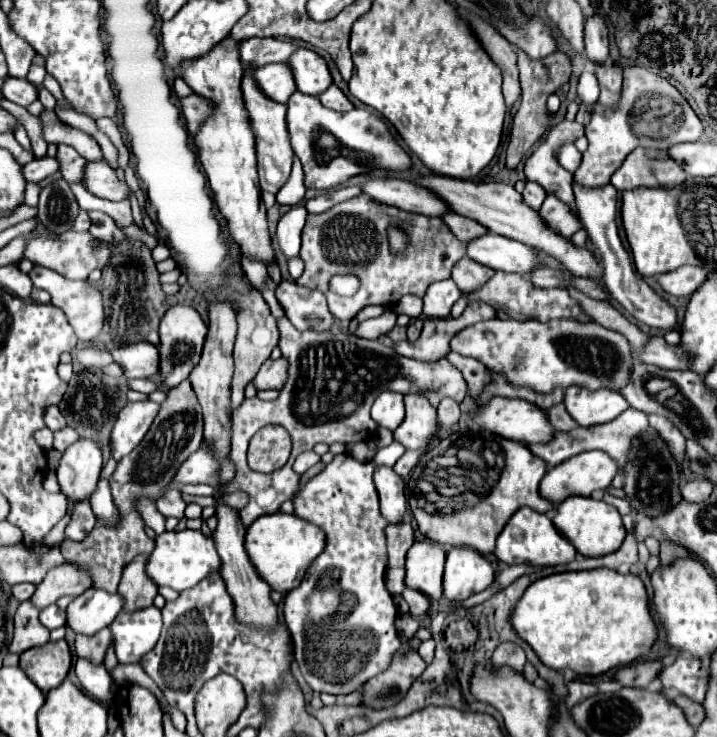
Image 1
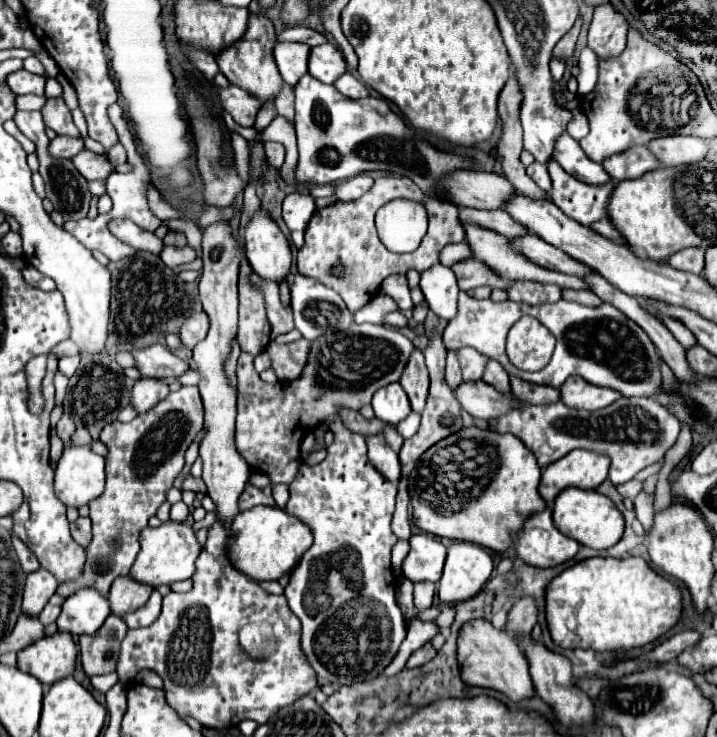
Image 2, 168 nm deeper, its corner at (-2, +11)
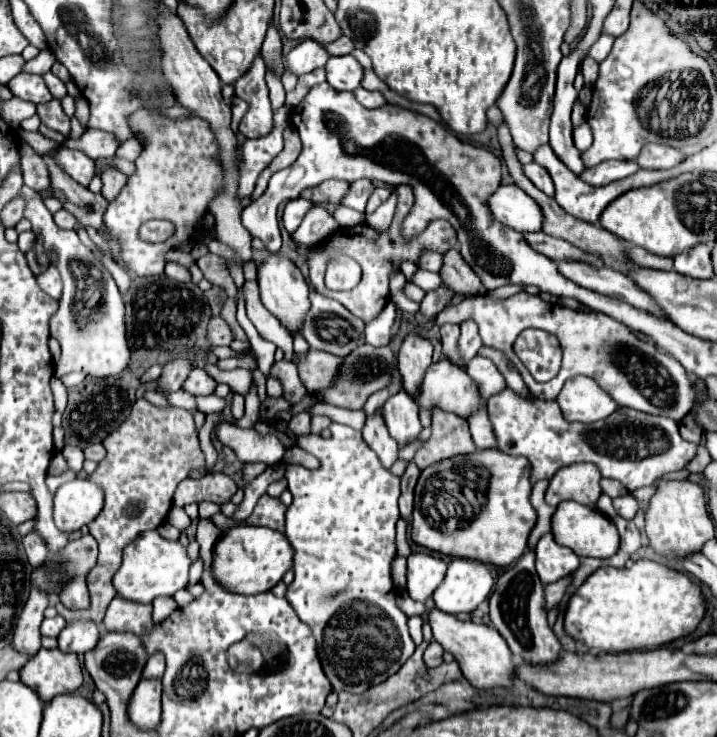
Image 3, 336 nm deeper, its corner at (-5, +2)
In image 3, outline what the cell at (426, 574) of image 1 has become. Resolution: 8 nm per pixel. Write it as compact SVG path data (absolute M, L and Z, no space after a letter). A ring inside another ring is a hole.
M428 552L408 556L408 594L412 600L428 600L446 576L446 562Z

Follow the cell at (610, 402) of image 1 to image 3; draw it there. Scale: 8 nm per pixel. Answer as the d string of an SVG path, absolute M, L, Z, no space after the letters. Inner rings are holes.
M576 376L568 380L558 394L556 402L566 420L570 422L596 422L608 418L618 404L592 380L586 376Z

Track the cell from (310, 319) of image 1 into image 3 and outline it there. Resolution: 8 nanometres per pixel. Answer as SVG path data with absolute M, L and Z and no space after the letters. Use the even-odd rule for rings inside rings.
M310 292L310 310L304 316L302 322L302 336L304 340L310 344L310 348L316 350L324 350L336 356L346 356L350 354L354 348L358 348L360 344L364 344L364 322L360 318L356 318L354 314L350 314L340 302L322 296L318 292Z

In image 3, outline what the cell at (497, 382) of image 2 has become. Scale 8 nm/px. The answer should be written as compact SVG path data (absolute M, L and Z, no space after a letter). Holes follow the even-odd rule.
M504 388L502 392L488 398L488 416L492 422L492 430L498 442L498 450L514 456L524 456L532 464L532 482L538 480L550 480L556 470L576 464L576 462L592 462L600 468L604 478L618 480L628 492L634 492L642 486L652 486L656 478L662 474L682 470L692 456L696 454L696 444L686 442L680 432L678 424L672 418L666 416L652 416L646 412L638 412L632 408L618 408L610 418L598 420L594 424L582 424L582 422L566 422L562 418L558 402L544 402L544 400L524 400L514 390Z

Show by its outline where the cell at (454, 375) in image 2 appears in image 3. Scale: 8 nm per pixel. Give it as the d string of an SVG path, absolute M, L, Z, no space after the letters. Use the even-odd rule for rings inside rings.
M464 322L460 324L460 328L462 328L462 334L458 340L458 352L460 352L460 358L468 362L478 354L478 350L482 348L482 342L480 342L478 328L474 322Z

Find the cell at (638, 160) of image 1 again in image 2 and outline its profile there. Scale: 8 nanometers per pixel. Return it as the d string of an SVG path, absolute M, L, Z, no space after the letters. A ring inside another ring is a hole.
M637 145L635 149L627 149L623 153L611 155L607 159L603 159L601 165L609 173L609 177L615 181L635 179L647 171L661 167L659 161L655 161L653 153L645 145Z

